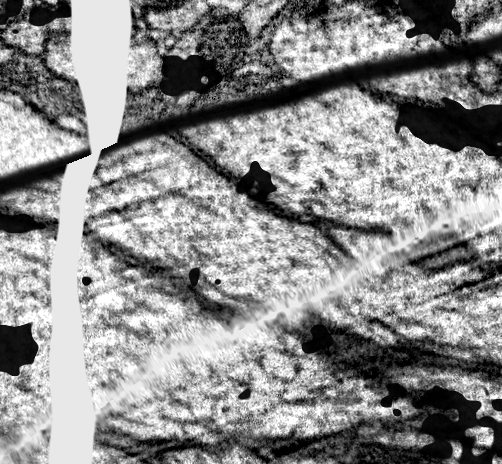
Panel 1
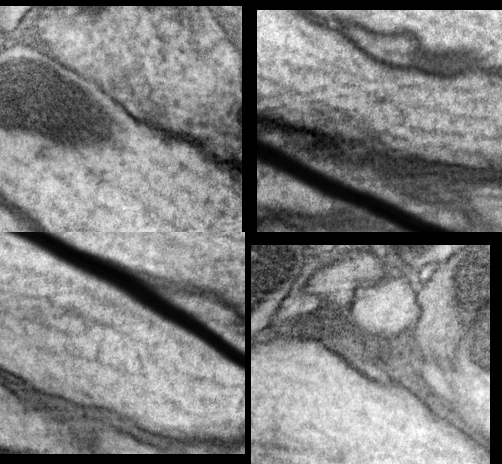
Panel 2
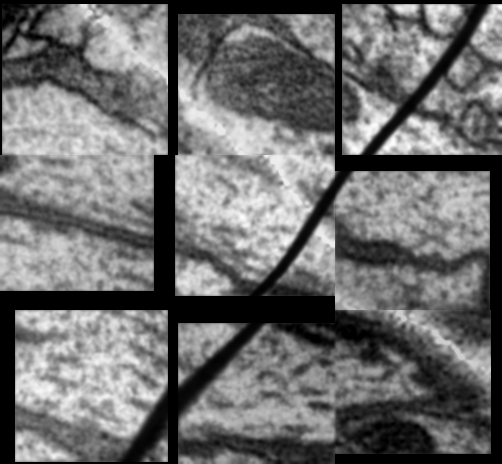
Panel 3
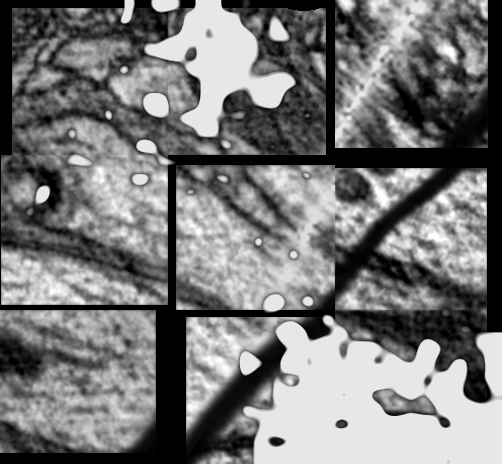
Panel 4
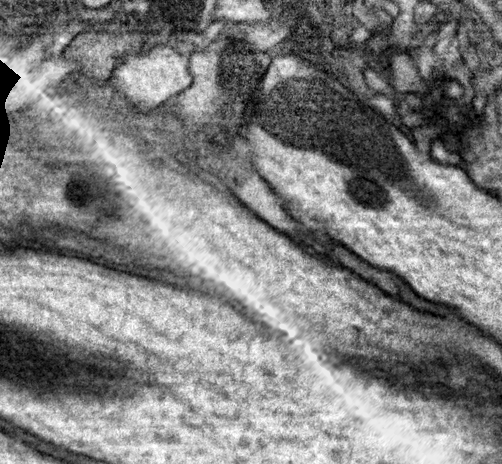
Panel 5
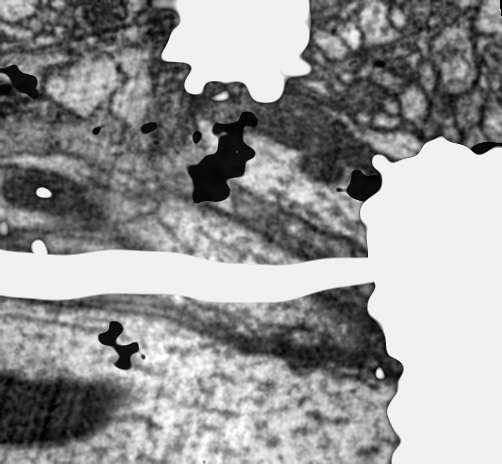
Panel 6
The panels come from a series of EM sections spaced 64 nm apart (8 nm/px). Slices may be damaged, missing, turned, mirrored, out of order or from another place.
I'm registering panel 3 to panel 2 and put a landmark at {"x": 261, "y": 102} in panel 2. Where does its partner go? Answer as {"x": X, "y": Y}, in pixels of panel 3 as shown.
{"x": 248, "y": 274}

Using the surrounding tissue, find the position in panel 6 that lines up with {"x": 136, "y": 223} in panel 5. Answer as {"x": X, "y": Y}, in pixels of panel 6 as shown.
{"x": 75, "y": 217}

